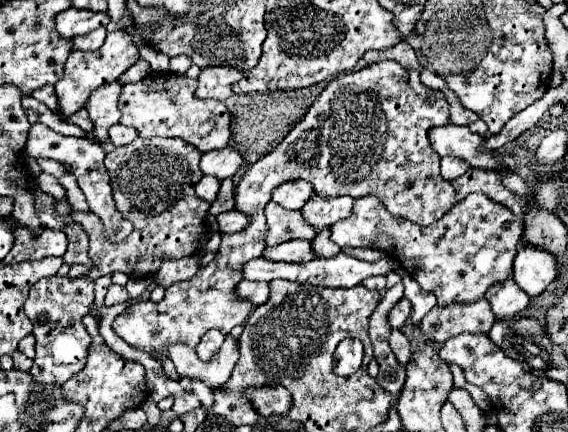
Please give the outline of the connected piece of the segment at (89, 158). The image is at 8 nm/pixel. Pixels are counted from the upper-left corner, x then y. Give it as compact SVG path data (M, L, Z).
M38 123L38 125L32 125L32 129L30 129L26 151L34 159L48 157L48 159L60 161L64 167L70 167L70 171L74 173L74 177L78 181L78 187L86 195L86 201L88 201L92 213L96 213L102 219L102 223L104 223L104 237L110 243L120 243L120 241L124 241L132 233L132 223L128 223L116 211L116 205L114 205L114 199L112 199L112 189L110 189L110 177L108 177L108 171L104 167L106 151L102 149L102 145L98 141L94 141L90 137L84 137L84 139L64 137L64 135L60 135L60 133L56 133L56 131L52 131L52 129L48 129L48 127Z

